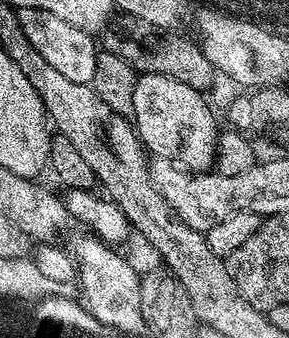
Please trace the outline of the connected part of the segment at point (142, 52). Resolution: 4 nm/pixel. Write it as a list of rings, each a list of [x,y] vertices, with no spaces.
[[[137,20],[127,22],[127,26],[123,30],[110,28],[101,35],[101,45],[109,53],[119,54],[121,58],[128,60],[139,75],[159,74],[160,76],[172,76],[172,80],[180,80],[180,84],[188,84],[188,88],[210,92],[210,89],[214,86],[216,71],[212,60],[208,60],[204,56],[199,45],[194,43],[193,46],[186,38],[178,38],[175,42],[165,42],[164,39],[157,38],[157,36],[162,36],[151,32],[145,23]]]

